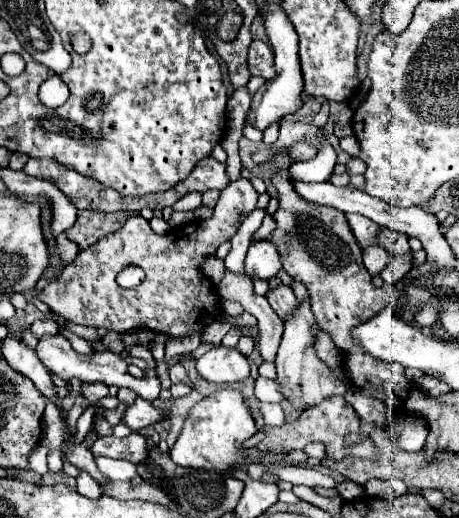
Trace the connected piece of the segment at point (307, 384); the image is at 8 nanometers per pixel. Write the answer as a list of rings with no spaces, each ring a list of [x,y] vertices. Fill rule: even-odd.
[[[308,302],[298,304],[298,310],[284,322],[284,336],[278,348],[278,356],[276,356],[276,382],[282,386],[284,398],[296,410],[318,406],[324,398],[346,394],[348,390],[348,384],[336,378],[332,370],[316,356],[314,342],[316,342],[318,332],[320,332],[320,326],[316,326],[316,318]]]

